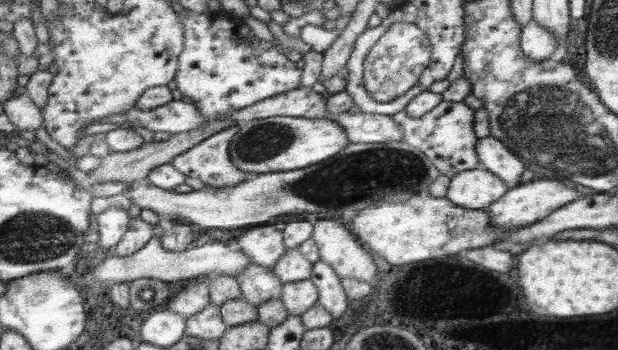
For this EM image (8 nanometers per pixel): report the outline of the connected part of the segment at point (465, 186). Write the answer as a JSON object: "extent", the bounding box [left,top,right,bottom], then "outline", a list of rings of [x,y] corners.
{"extent":[444,167,508,210],"outline":[[[481,167],[455,173],[444,197],[455,206],[484,210],[508,190],[507,183]]]}

